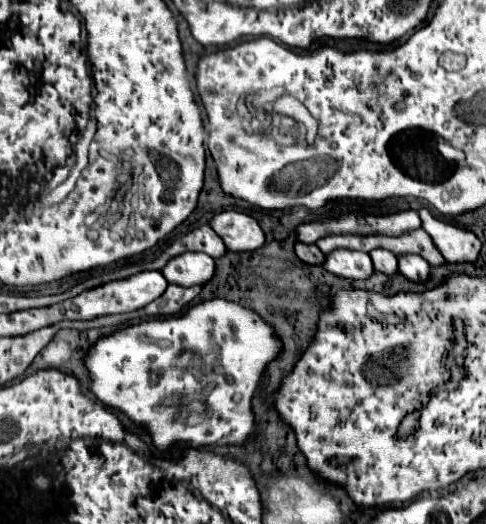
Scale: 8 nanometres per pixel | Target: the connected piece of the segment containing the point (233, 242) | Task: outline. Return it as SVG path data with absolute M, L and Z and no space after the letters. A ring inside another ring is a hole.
M222 212L216 214L210 222L212 230L222 238L226 250L242 252L242 250L256 250L264 244L264 232L258 222L244 214L244 212Z

